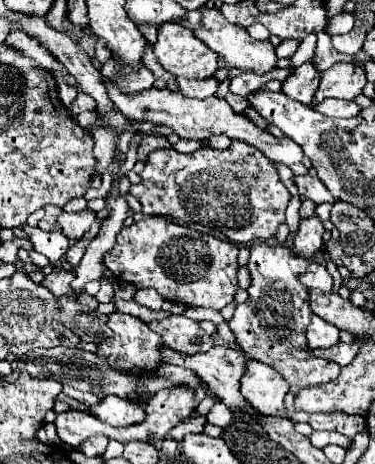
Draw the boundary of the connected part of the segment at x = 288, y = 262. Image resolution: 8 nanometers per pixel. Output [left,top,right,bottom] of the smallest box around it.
[228,243,340,409]

